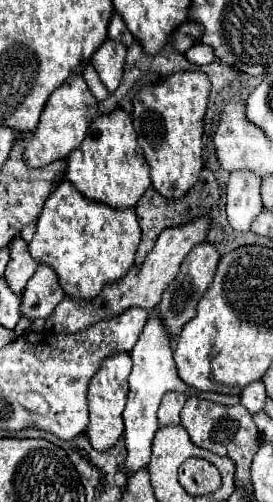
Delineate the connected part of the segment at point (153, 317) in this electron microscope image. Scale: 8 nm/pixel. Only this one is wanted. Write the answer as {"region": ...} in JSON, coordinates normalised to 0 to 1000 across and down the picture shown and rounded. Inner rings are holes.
{"region":[[[557,618],[527,657],[513,661],[513,673],[498,681],[498,689],[484,693],[476,709],[484,709],[484,741],[469,753],[476,765],[476,781],[469,781],[469,805],[454,817],[454,876],[462,876],[462,936],[469,944],[535,932],[542,916],[549,916],[549,892],[557,892],[557,876],[579,849],[571,837],[571,817],[586,809],[586,797],[608,781],[637,777],[637,781],[674,781],[674,785],[718,785],[718,789],[747,789],[762,797],[806,801],[806,805],[872,805],[879,789],[835,789],[835,785],[777,785],[777,781],[725,781],[696,769],[681,769],[652,745],[645,745],[645,729],[630,717],[637,705],[637,677],[623,673],[593,633],[579,629],[571,618]]]}

